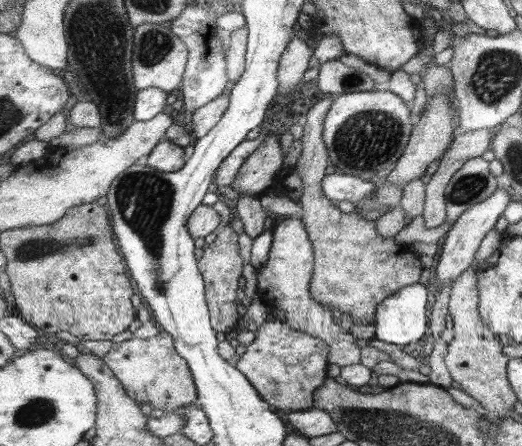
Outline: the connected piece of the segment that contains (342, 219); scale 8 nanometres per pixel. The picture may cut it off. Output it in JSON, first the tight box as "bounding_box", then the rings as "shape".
{"bounding_box":[294,95,422,325],"shape":[[[335,95],[320,100],[308,112],[307,122],[304,126],[302,141],[302,154],[294,168],[298,171],[302,179],[302,216],[307,225],[308,235],[315,245],[315,273],[311,283],[311,293],[316,301],[322,305],[327,305],[329,309],[337,313],[348,313],[355,325],[376,324],[377,308],[388,297],[397,294],[403,287],[414,285],[422,277],[422,263],[420,255],[409,249],[408,245],[398,243],[396,239],[390,237],[380,237],[376,229],[377,221],[368,220],[362,217],[359,210],[350,213],[340,211],[338,206],[332,204],[332,200],[323,192],[323,179],[326,175],[326,167],[331,163],[329,149],[325,142],[325,121],[328,117],[329,109],[334,105]]]}

